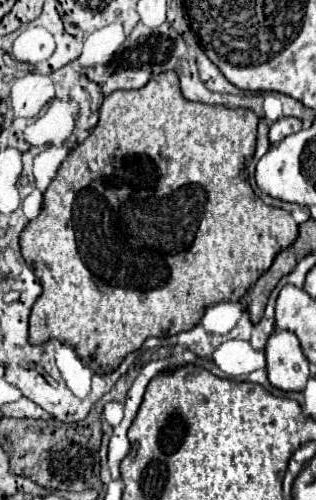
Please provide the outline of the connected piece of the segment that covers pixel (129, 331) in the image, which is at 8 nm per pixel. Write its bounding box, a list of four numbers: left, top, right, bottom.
[20,70,298,374]

